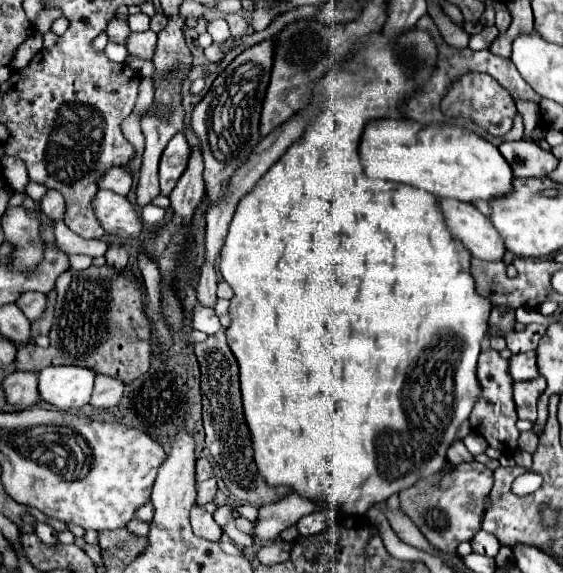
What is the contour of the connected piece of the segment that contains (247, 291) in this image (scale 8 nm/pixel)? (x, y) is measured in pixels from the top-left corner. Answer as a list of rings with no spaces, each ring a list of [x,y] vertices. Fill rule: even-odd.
[[[411,30],[411,32],[405,32],[399,36],[397,42],[389,42],[383,34],[369,34],[365,36],[365,48],[361,50],[359,56],[355,56],[347,66],[345,70],[341,72],[329,72],[329,76],[317,86],[317,92],[313,92],[313,100],[321,100],[321,98],[327,98],[325,102],[325,108],[323,112],[313,120],[313,124],[305,130],[305,136],[301,140],[297,140],[297,144],[293,144],[293,148],[289,148],[289,152],[285,152],[285,156],[281,156],[281,160],[277,160],[277,164],[273,164],[273,168],[269,168],[269,172],[265,172],[265,176],[255,184],[255,188],[243,196],[243,200],[239,200],[237,204],[237,210],[233,214],[233,220],[229,224],[229,234],[225,238],[225,246],[223,246],[223,252],[221,252],[221,262],[219,262],[219,270],[225,278],[225,282],[233,288],[235,296],[231,298],[231,306],[229,306],[229,316],[231,316],[231,326],[227,328],[227,344],[233,352],[233,356],[237,358],[239,362],[239,380],[241,380],[241,402],[243,402],[243,412],[245,412],[245,424],[249,428],[249,434],[251,434],[251,444],[253,444],[253,458],[255,458],[255,464],[257,464],[257,470],[261,474],[261,478],[269,484],[269,486],[289,486],[293,492],[297,492],[301,498],[307,498],[315,504],[323,504],[327,510],[339,510],[339,512],[347,512],[347,514],[365,514],[371,506],[375,504],[381,504],[385,502],[389,496],[393,494],[399,494],[411,486],[415,486],[419,480],[425,480],[425,478],[431,478],[435,476],[437,472],[441,472],[441,468],[445,466],[447,462],[447,450],[449,446],[457,440],[457,432],[459,432],[459,426],[469,418],[475,402],[481,398],[481,384],[477,380],[477,358],[479,358],[479,352],[481,352],[481,342],[483,342],[483,336],[487,332],[487,324],[489,324],[489,312],[491,312],[491,302],[485,300],[483,296],[477,296],[475,294],[475,282],[471,278],[471,272],[469,272],[469,252],[465,252],[465,248],[461,248],[461,244],[457,244],[457,240],[453,240],[449,236],[449,230],[445,228],[445,222],[441,220],[441,212],[437,212],[437,197],[429,194],[428,192],[419,192],[411,186],[405,186],[405,184],[393,184],[393,182],[387,182],[387,180],[373,180],[373,178],[367,178],[361,170],[361,164],[357,164],[357,146],[359,146],[359,138],[363,134],[363,126],[373,120],[373,118],[385,118],[385,116],[393,116],[393,118],[401,118],[401,114],[397,112],[397,106],[407,98],[411,96],[411,92],[415,92],[419,86],[423,86],[423,82],[413,82],[413,80],[427,80],[429,78],[429,70],[433,68],[435,64],[435,58],[437,58],[437,48],[431,40],[431,36],[427,32],[419,32],[419,30]]]

